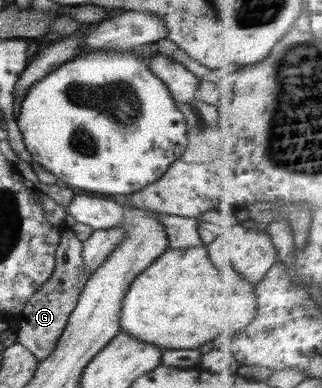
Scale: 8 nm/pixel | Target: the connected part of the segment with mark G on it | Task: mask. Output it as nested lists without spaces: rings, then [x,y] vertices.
[[[66,227],[61,234],[55,252],[55,270],[50,279],[26,302],[21,313],[20,322],[17,323],[17,342],[22,344],[39,361],[44,360],[52,351],[67,325],[69,315],[74,311],[80,293],[90,279],[90,271],[84,270],[83,242]]]

